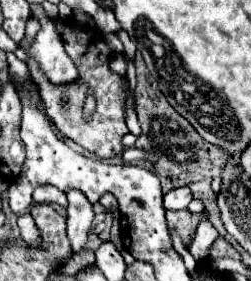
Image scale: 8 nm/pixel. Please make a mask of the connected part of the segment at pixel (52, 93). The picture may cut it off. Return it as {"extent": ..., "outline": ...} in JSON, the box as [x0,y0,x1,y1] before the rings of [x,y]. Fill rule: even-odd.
{"extent":[27,20,127,158],"outline":[[[57,20],[57,28],[61,32],[61,38],[65,42],[65,50],[79,68],[81,74],[81,84],[77,86],[49,86],[45,78],[41,78],[41,70],[33,66],[33,62],[27,62],[29,70],[33,72],[33,80],[41,86],[41,102],[45,104],[45,114],[55,122],[59,132],[89,152],[97,154],[99,158],[113,158],[123,150],[121,136],[127,134],[127,124],[125,124],[125,88],[123,80],[109,70],[107,60],[111,56],[111,48],[105,44],[101,32],[95,28],[91,30],[89,26],[83,26],[81,30],[73,30],[69,22]],[[85,90],[93,90],[97,98],[97,108],[91,120],[85,120],[81,114],[81,102],[85,100]]]}

